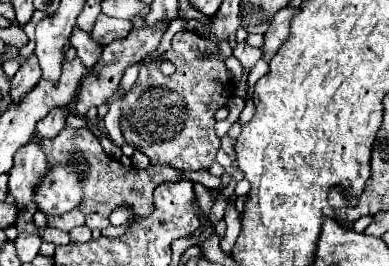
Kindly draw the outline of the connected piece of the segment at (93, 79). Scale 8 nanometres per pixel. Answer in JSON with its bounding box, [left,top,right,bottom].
[75,24,169,116]

